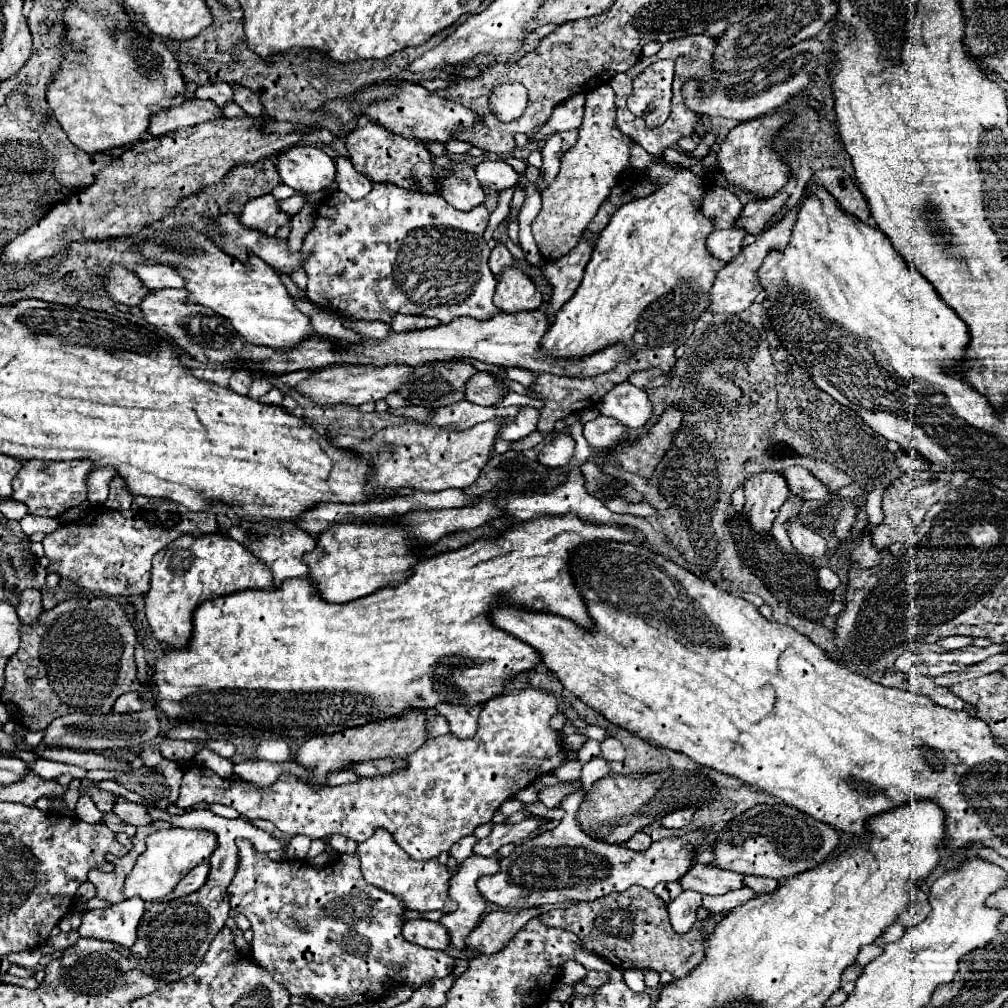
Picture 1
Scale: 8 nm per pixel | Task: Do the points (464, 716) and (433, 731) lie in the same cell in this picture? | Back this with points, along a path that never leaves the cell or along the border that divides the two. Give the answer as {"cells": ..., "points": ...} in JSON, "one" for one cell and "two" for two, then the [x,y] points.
{"cells":"two","points":[[435,708],[435,710],[440,715],[444,716],[444,719],[447,719],[449,725],[449,732]]}

